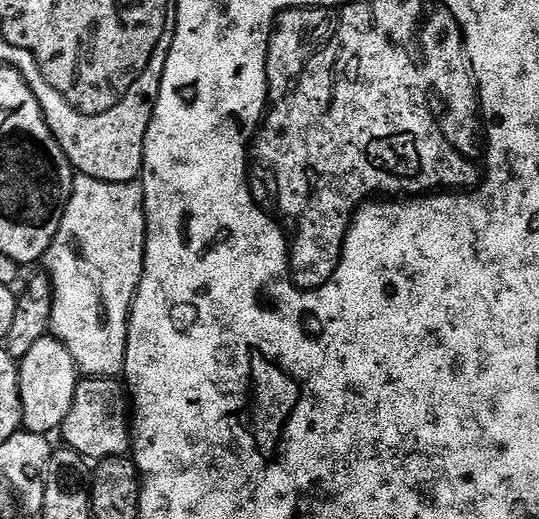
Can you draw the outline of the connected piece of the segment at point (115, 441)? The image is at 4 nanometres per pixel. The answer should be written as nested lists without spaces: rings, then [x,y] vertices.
[[[111,376],[81,379],[74,390],[70,412],[66,414],[58,432],[64,435],[63,443],[67,447],[73,448],[89,461],[124,456],[130,448],[130,404],[126,399],[125,385]]]

